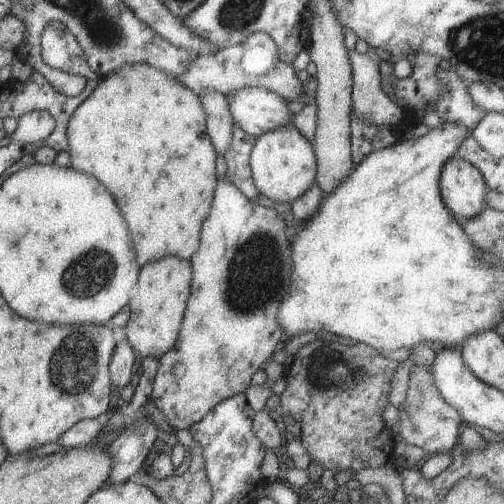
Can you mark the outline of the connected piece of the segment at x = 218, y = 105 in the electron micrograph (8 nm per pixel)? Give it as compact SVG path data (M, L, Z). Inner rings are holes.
M213 92L201 95L200 98L206 111L207 133L217 154L224 157L231 147L235 125L227 95Z

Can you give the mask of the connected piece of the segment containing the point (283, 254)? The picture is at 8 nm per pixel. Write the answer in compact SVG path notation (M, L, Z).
M227 176L218 177L212 208L201 228L199 249L189 258L193 277L187 309L176 344L159 358L151 402L163 412L174 430L189 429L219 402L245 393L254 373L273 358L276 344L285 337L277 316L282 298L290 288L292 258L286 222L281 211L254 204Z

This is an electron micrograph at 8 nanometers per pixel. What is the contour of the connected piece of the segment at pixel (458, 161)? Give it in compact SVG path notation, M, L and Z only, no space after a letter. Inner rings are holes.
M456 154L446 160L439 178L439 191L454 216L467 219L479 215L488 207L488 190L477 166Z

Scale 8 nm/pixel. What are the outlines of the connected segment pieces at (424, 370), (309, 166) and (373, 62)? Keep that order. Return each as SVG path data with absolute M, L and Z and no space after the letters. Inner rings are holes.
M424 365L413 366L405 401L406 406L399 410L400 428L397 438L422 448L428 455L448 453L459 444L460 427L464 420L458 409L448 404L440 394L431 369Z
M292 123L261 134L254 143L249 163L260 194L272 201L292 204L317 180L317 158L313 144Z
M375 50L360 54L350 51L353 72L353 116L377 127L396 126L402 120L402 107L384 92L381 85L380 58Z

